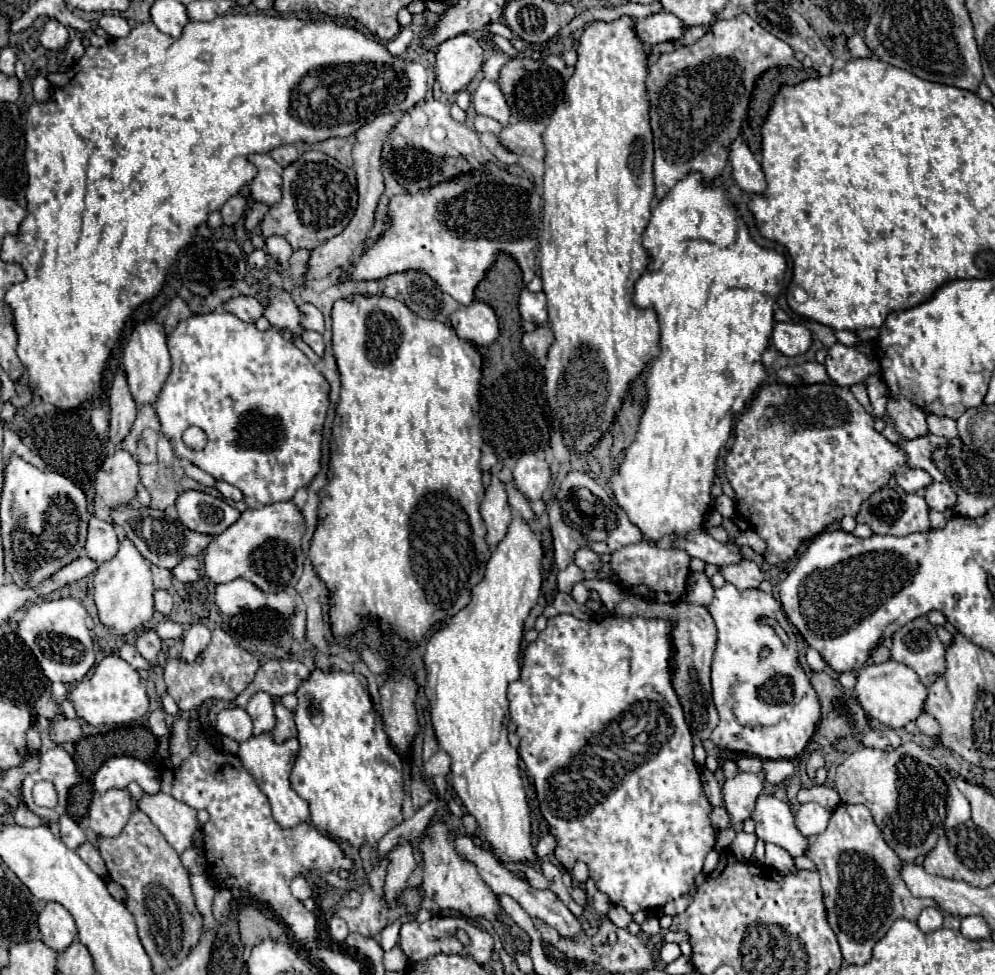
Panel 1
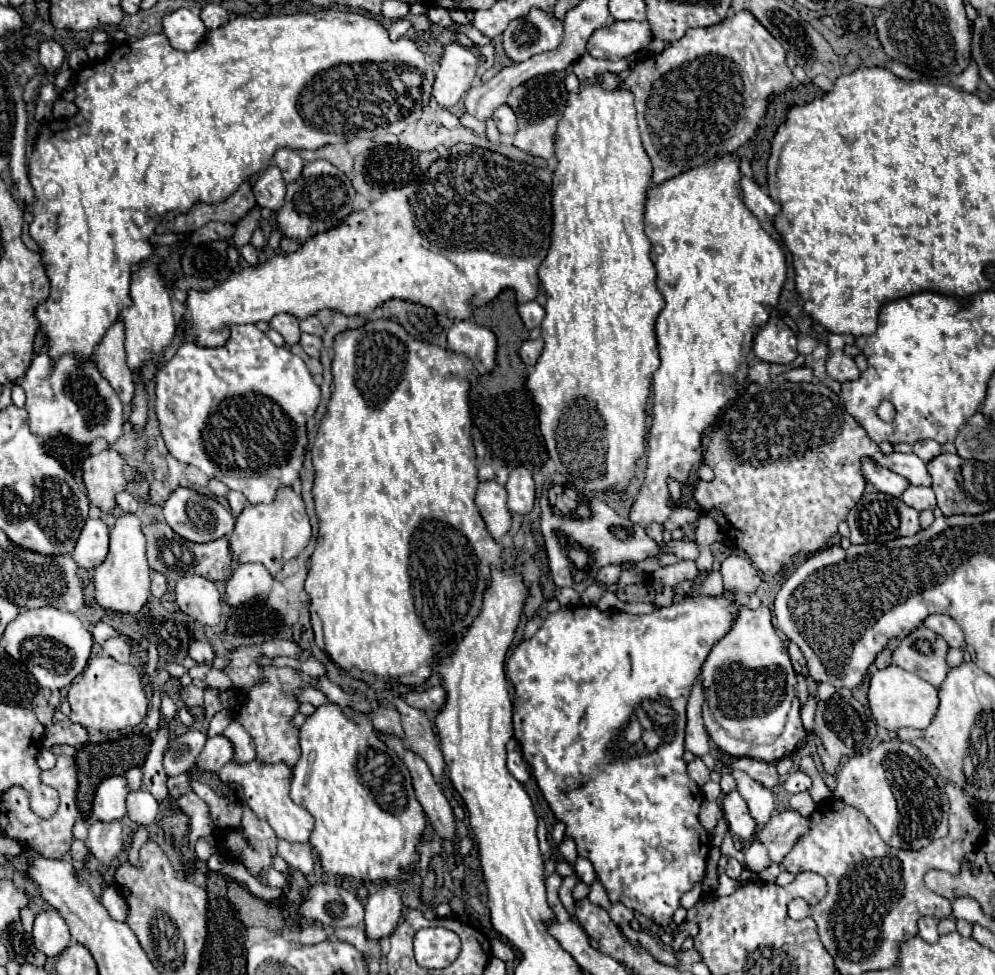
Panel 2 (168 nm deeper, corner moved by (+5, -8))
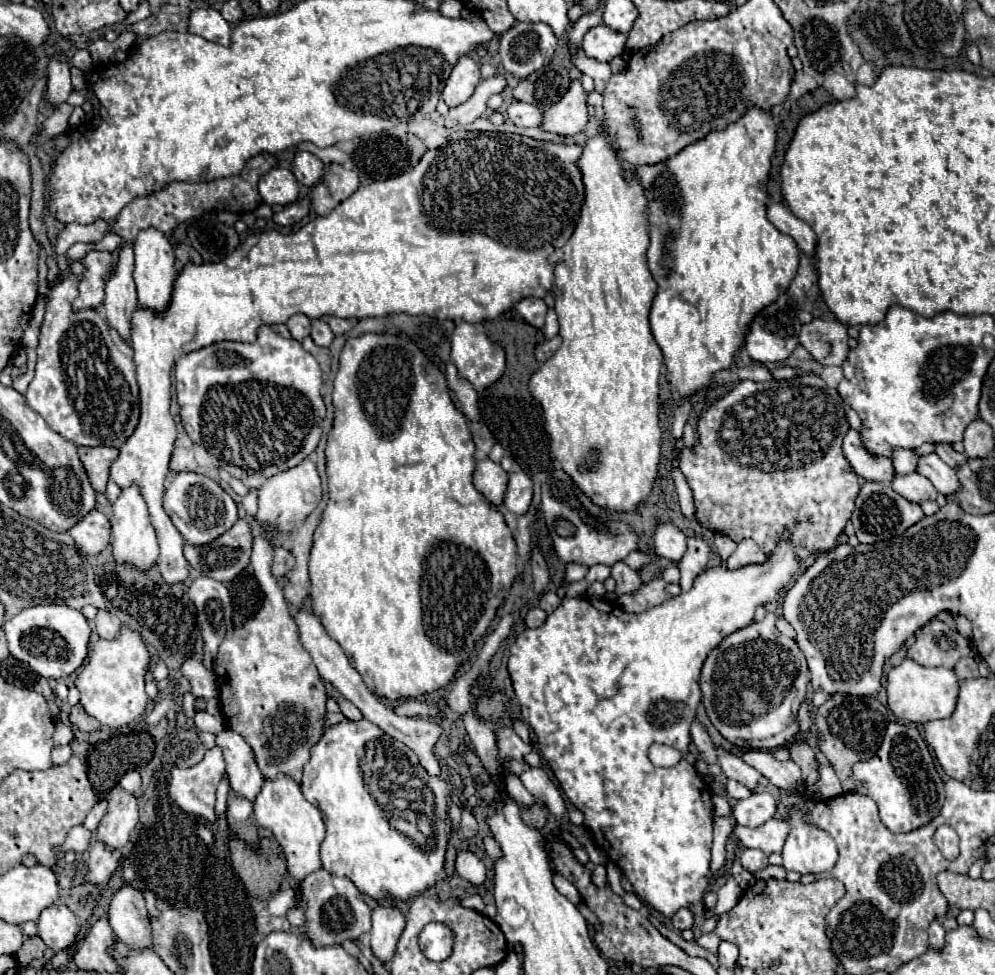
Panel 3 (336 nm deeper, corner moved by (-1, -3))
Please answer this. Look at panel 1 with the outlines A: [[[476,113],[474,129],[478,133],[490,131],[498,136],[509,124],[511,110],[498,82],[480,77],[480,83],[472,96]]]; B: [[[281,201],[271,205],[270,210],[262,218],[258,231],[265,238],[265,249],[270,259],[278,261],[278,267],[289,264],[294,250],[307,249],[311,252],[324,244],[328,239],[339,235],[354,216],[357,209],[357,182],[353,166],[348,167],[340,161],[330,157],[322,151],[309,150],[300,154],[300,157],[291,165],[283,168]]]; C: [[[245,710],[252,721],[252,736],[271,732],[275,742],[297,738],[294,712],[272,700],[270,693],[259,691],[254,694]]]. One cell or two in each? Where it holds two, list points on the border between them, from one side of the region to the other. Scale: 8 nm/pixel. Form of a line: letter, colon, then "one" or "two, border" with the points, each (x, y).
A: two, border (478, 114), (481, 113), (494, 118), (503, 127)
B: two, border (265, 238), (272, 234), (280, 234), (294, 249)
C: two, border (275, 701), (273, 703), (275, 724), (271, 732)

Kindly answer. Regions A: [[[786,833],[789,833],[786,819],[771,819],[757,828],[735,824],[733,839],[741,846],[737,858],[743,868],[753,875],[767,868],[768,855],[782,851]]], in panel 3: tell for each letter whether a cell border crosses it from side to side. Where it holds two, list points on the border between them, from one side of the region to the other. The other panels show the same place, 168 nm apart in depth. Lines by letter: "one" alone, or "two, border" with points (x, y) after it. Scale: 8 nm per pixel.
A: two, border (741, 848), (757, 848), (767, 855)

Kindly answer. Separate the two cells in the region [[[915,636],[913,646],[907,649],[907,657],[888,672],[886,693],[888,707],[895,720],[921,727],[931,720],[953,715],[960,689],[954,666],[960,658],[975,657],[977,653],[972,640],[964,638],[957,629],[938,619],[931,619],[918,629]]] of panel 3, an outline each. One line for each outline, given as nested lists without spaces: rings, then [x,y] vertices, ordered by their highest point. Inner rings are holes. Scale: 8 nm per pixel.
[[[931,619],[928,624],[922,626],[922,629],[918,629],[915,636],[913,646],[907,649],[907,657],[912,658],[921,666],[954,669],[960,658],[977,655],[972,640],[964,638],[957,629],[949,627],[938,619]]]
[[[904,658],[887,675],[887,697],[891,716],[900,722],[921,727],[931,720],[953,715],[959,696],[960,681],[954,669],[926,667],[912,658]]]

